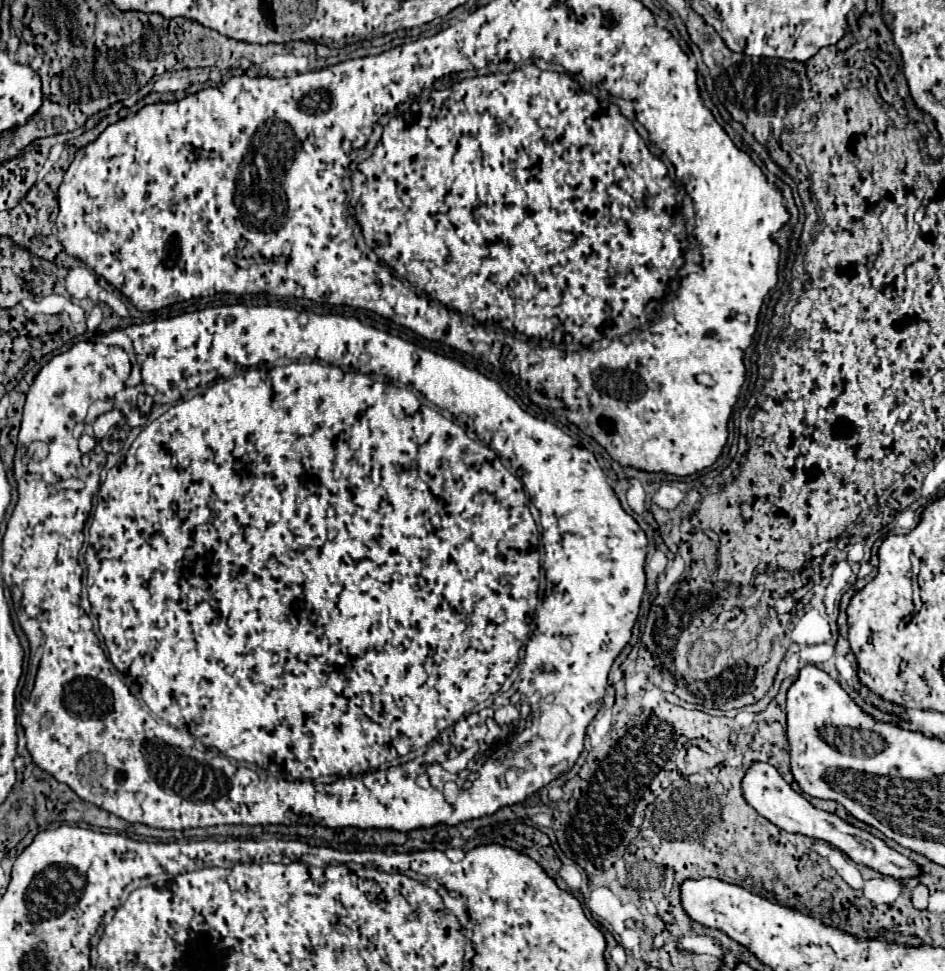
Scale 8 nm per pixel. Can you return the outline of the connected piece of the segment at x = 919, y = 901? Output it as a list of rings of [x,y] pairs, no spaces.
[[[918,884],[912,890],[912,904],[920,910],[926,910],[926,906],[928,906],[928,888],[924,884]]]

